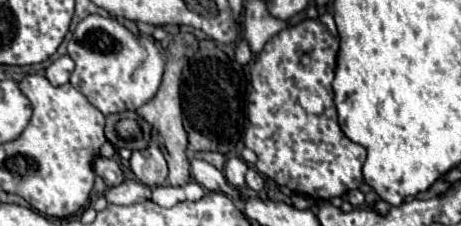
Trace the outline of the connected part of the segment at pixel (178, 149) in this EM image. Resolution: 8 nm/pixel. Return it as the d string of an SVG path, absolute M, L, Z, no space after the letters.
M184 58L182 60L166 60L164 78L162 78L162 84L160 84L156 96L150 102L146 102L142 108L136 110L142 118L146 118L152 124L152 128L158 134L156 142L166 156L166 162L168 162L168 168L170 168L168 180L170 180L172 186L184 186L190 180L190 162L188 162L188 156L186 156L188 134L186 134L184 124L182 124L184 118L182 118L182 106L180 106L180 74L182 74L184 64L186 64Z

